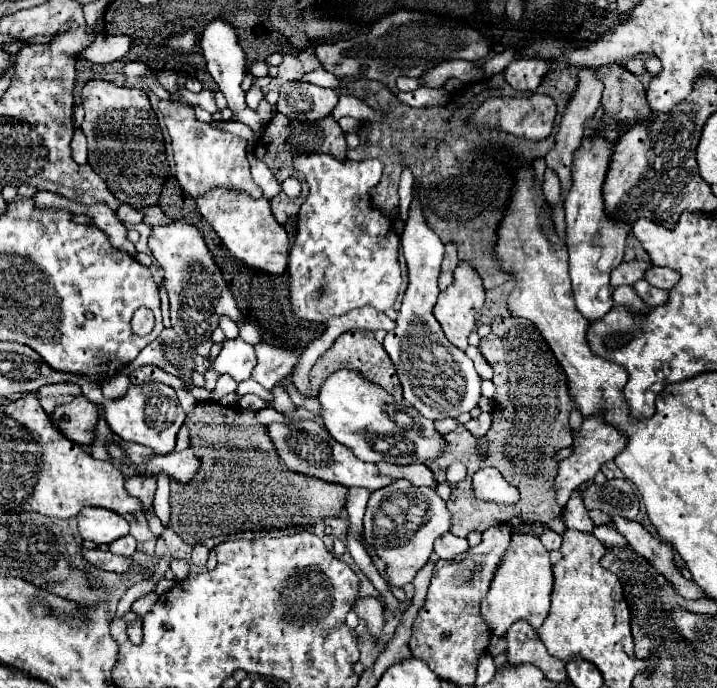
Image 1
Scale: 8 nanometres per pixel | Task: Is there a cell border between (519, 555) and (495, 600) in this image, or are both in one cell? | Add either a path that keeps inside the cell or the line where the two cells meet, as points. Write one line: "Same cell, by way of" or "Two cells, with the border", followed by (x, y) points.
Same cell, by way of (507, 577)

